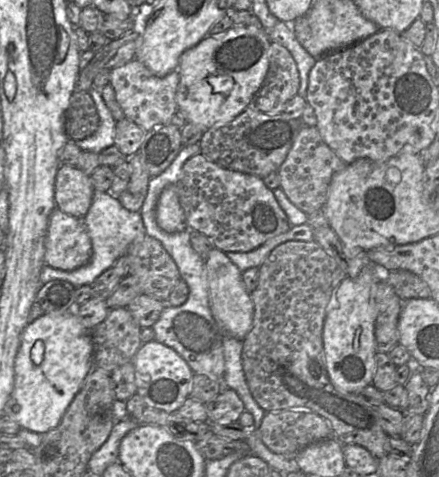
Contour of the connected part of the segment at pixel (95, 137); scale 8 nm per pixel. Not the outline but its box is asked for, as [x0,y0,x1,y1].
[75,88,116,154]

